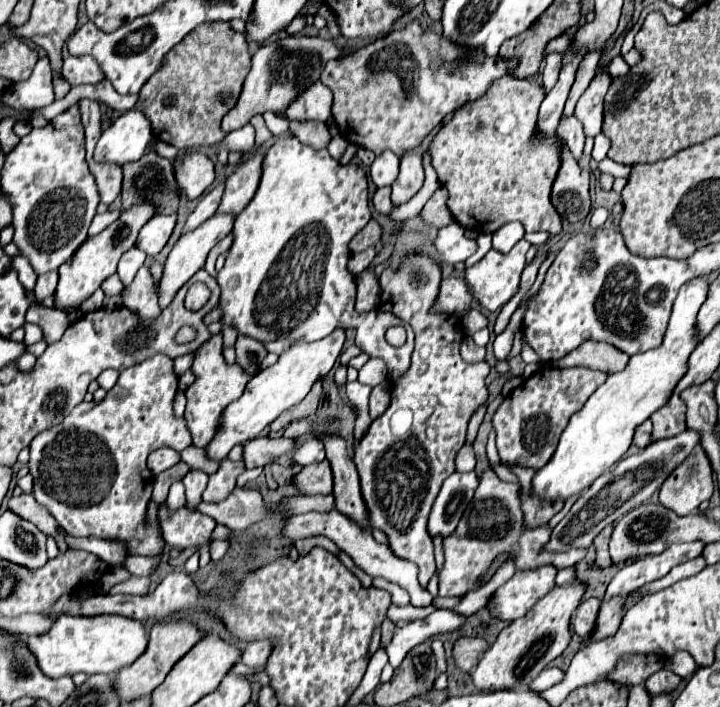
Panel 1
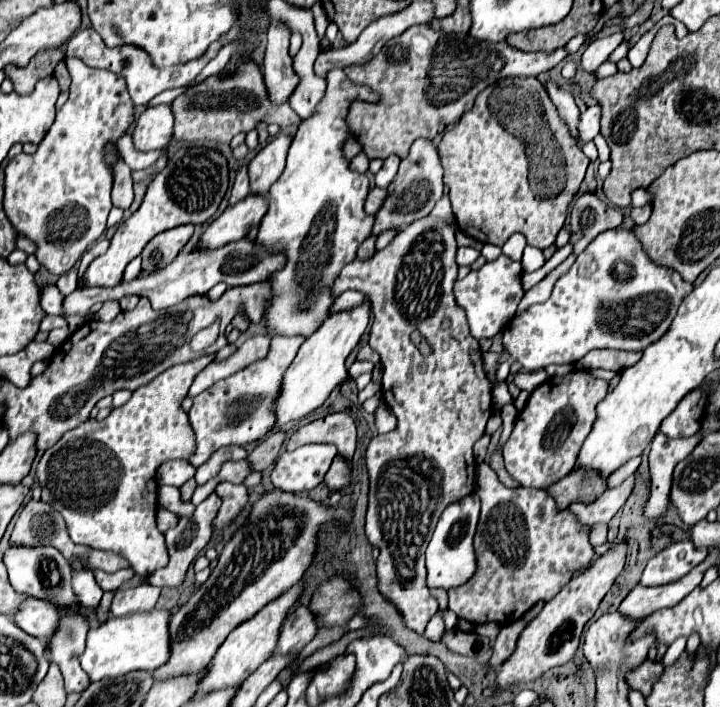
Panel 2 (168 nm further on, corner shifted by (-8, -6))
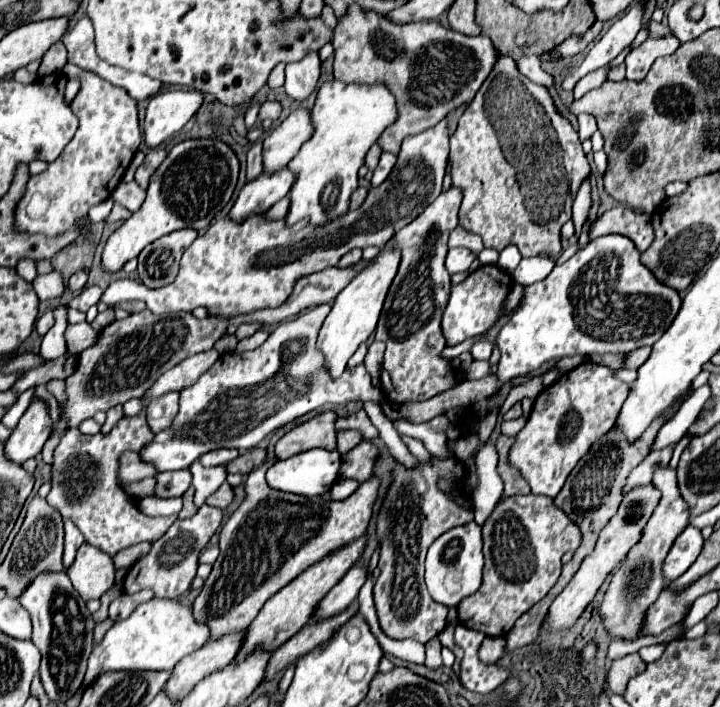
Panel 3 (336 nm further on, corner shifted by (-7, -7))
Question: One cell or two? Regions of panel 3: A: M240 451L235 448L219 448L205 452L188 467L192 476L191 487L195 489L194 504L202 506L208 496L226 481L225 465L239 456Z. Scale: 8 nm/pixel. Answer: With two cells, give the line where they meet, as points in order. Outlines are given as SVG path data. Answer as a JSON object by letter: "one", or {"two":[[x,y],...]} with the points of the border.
{"A":{"two":[[199,459],[207,466],[224,465]]}}

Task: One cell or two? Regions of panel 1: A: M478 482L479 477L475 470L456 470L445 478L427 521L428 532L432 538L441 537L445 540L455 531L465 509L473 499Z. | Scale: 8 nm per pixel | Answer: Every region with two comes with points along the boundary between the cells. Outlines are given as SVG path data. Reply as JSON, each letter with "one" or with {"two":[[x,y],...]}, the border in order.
{"A":"one"}

